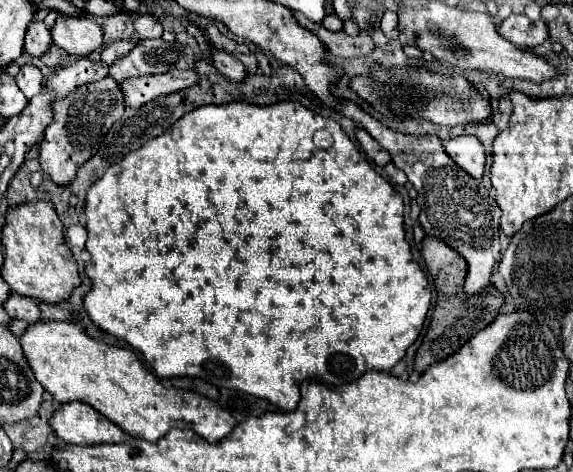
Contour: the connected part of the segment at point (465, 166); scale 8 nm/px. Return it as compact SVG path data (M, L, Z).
M458 136L458 138L446 140L444 150L470 176L482 178L486 158L484 158L484 146L476 136Z

